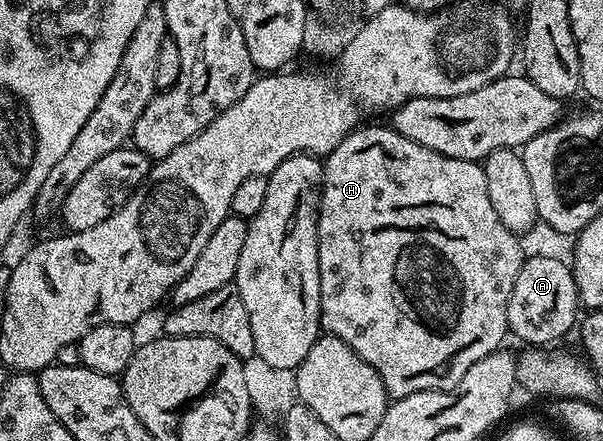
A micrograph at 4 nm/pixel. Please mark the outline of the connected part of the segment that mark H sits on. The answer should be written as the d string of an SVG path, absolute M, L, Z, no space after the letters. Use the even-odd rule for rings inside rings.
M377 125L374 129L365 128L366 127L358 127L354 129L353 132L347 134L339 143L339 147L335 147L335 151L328 153L323 161L325 178L321 184L321 207L317 211L317 254L319 255L321 327L326 334L343 339L343 343L347 343L347 347L351 347L351 351L355 351L355 355L359 355L367 363L371 363L371 367L375 367L375 371L379 371L379 379L383 379L383 387L390 398L406 397L407 395L415 395L419 391L431 391L432 389L450 389L451 387L455 387L455 383L459 383L459 379L463 379L463 375L467 375L467 371L471 371L471 367L475 367L475 363L479 363L479 359L496 353L502 348L501 340L507 337L509 333L507 303L511 299L511 287L515 287L515 275L519 275L523 260L521 245L517 242L520 240L518 234L508 230L507 227L500 222L498 215L495 215L495 210L491 207L490 196L487 195L486 176L484 175L482 166L478 164L478 162L451 159L447 155L439 155L439 151L431 151L427 147L423 147L403 135L399 135L391 127L385 126L384 129L383 126Z

